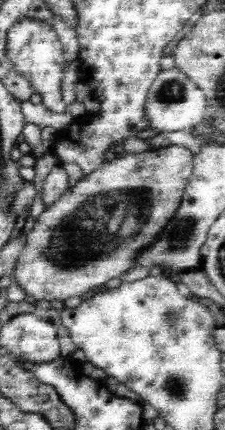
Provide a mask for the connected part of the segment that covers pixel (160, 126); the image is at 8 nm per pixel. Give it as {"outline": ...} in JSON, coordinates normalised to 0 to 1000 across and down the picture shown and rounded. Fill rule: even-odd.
{"outline":[[[778,156],[716,163],[667,195],[640,228],[644,305],[716,312],[844,302],[916,270],[911,260],[916,228],[907,214],[836,177],[804,172]]]}

